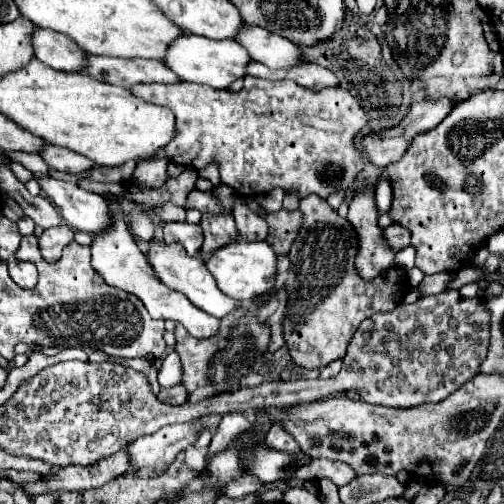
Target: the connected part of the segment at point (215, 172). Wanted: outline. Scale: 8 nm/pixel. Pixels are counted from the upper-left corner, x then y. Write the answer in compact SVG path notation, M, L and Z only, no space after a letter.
M211 163L209 167L205 167L205 169L199 170L198 176L208 179L212 183L212 185L215 185L215 187L217 187L217 185L221 183L219 170L217 169L217 167L215 167L215 165L213 165L213 163Z

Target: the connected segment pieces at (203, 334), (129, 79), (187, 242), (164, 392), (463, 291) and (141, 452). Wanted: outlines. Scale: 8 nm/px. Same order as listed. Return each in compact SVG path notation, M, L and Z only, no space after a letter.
M107 201L107 203L109 203L109 209L113 213L113 227L109 229L109 233L95 235L95 241L91 245L91 253L93 253L91 265L93 265L93 269L109 285L119 287L119 289L139 297L153 319L171 319L171 321L183 323L183 327L195 339L211 339L211 337L215 337L219 333L219 321L215 317L211 317L209 313L199 311L183 293L179 293L175 289L167 289L167 285L163 285L159 281L159 277L155 277L155 273L151 273L151 267L147 265L147 257L139 251L137 243L133 241L127 225L123 221L121 205L117 201Z
M89 55L87 73L99 81L133 87L135 83L179 83L181 79L167 69L163 61L153 59L119 59Z
M185 221L181 223L167 223L165 225L165 241L167 243L179 243L187 251L187 255L197 255L203 245L203 231L199 225L189 225Z
M177 385L173 389L161 389L159 399L165 401L165 403L177 403L177 405L181 405L181 403L187 401L187 395L189 395L187 389L183 385Z
M467 283L459 289L459 295L467 299L475 299L475 297L483 297L483 289L479 283Z
M207 415L203 419L183 423L183 425L167 425L151 435L143 435L135 439L127 449L131 455L131 467L155 467L159 461L171 463L181 451L195 443L195 437L203 429L215 431L221 421L221 415Z

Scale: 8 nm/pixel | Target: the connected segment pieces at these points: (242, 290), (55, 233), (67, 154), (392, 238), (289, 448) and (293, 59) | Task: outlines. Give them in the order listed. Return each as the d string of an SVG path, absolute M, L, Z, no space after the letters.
M235 241L231 245L215 251L213 257L205 265L211 271L211 275L215 277L219 289L233 299L253 301L257 297L269 295L271 291L273 293L277 291L277 281L275 281L277 279L277 253L265 241L253 241L253 243Z
M59 225L59 227L51 227L51 229L45 229L43 235L39 237L39 249L41 249L41 255L49 261L49 263L55 263L55 259L61 257L61 251L65 245L69 245L73 241L73 229L69 225Z
M45 145L45 149L41 151L41 157L49 167L55 167L57 171L65 171L65 173L75 173L75 175L95 167L91 159L57 145Z
M389 225L389 227L385 229L383 237L385 237L385 241L387 241L387 247L389 247L393 253L397 253L399 249L405 249L405 247L409 245L409 239L411 239L409 231L407 231L405 227L401 227L401 225Z
M273 425L265 437L265 443L277 451L285 451L285 453L299 453L299 445L297 441L285 433L279 425Z
M245 25L239 31L237 43L241 43L255 61L271 69L289 69L305 61L305 53L299 45L267 33L267 29L257 29L255 25Z

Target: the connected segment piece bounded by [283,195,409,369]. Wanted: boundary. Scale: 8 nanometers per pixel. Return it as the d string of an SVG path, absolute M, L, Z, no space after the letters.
M317 195L305 197L299 203L299 209L303 213L303 221L299 227L299 233L289 249L289 259L291 259L291 273L287 277L287 289L289 289L289 305L287 305L287 315L283 321L283 331L285 331L285 341L289 355L295 365L303 369L319 369L329 365L335 359L343 359L347 353L347 345L355 333L355 329L371 315L379 311L391 311L397 307L397 301L401 301L403 291L409 285L407 273L401 267L391 267L373 281L363 281L357 271L355 271L355 255L357 255L357 237L355 229L349 225L347 219L339 217L327 201L319 199Z

